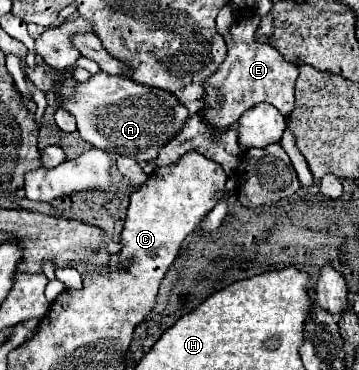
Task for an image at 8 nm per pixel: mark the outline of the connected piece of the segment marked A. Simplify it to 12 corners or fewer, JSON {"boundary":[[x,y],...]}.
{"boundary":[[98,71],[62,97],[58,73],[24,77],[98,149],[154,161],[188,109],[162,89]]}

